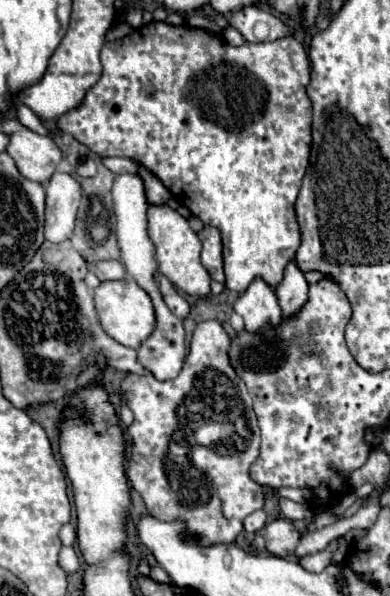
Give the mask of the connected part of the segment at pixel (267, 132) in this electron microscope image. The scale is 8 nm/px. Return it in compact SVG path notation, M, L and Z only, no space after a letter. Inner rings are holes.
M152 21L144 27L134 29L124 39L108 41L102 47L100 61L104 67L100 81L88 91L82 107L68 111L57 120L58 129L64 133L70 133L74 139L90 147L100 157L130 157L138 161L140 165L150 169L164 183L164 187L176 197L176 201L184 203L192 211L192 215L200 217L204 225L216 227L222 235L222 245L224 245L224 273L226 273L228 289L242 293L248 287L248 283L256 277L262 277L268 285L276 287L280 279L284 277L286 263L294 259L300 247L300 229L298 229L298 221L294 213L294 203L300 191L302 177L308 167L308 155L310 155L310 143L312 143L312 135L310 135L312 103L306 95L306 85L310 83L310 59L302 43L296 41L294 37L284 37L276 41L244 43L240 47L234 47L224 37L216 33L208 33L204 29L194 29L188 25L174 27L162 21Z

